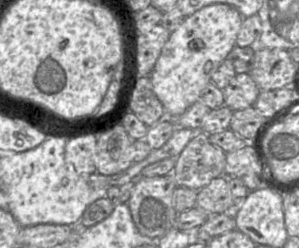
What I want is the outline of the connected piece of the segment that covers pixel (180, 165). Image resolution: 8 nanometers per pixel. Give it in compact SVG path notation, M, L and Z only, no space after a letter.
M199 133L177 157L169 175L178 187L200 190L225 174L226 152L213 144L206 133Z

